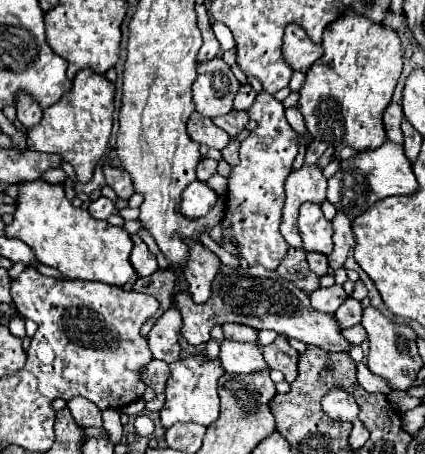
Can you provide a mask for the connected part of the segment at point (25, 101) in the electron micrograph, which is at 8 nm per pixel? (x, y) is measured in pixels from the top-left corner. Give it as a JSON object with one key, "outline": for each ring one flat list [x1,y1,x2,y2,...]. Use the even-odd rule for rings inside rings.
{"outline":[[18,96,16,116,24,124,24,128,28,130,40,122,42,108,38,108,38,104,34,104,34,100,30,100,30,96]]}

